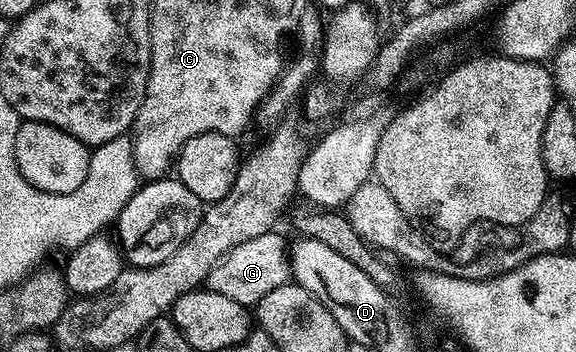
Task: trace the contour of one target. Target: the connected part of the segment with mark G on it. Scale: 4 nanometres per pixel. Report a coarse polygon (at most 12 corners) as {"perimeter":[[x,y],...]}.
{"perimeter":[[279,232],[237,244],[206,289],[253,308],[288,285],[289,242]]}

